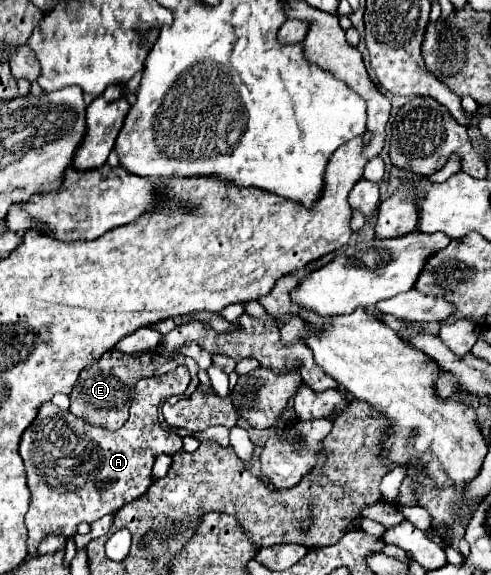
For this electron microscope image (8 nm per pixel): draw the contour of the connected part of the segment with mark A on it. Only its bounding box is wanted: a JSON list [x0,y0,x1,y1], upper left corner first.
[19,366,189,558]

